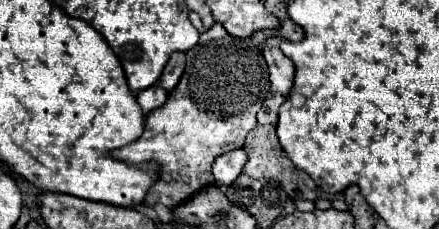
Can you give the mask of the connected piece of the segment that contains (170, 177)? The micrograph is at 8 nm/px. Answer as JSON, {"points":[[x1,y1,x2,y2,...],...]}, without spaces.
{"points":[[214,24,210,30,206,30,200,36,198,44,186,52,186,72,180,78,178,86,168,92,168,100,158,110,146,114,144,134,138,140,130,142,128,146,112,150,112,158,134,166,150,164,150,162,160,166,158,180,154,180,154,184,148,188,144,202,146,206,154,206,160,202,172,208,182,200,190,198,194,192,198,192,198,188,204,188,206,184,214,182,210,168,216,156,242,148,246,134,256,126,256,114,262,108,262,102,266,100,268,92,270,92,270,82,268,82,262,50,254,46,250,38,230,36,222,28,222,24]]}

